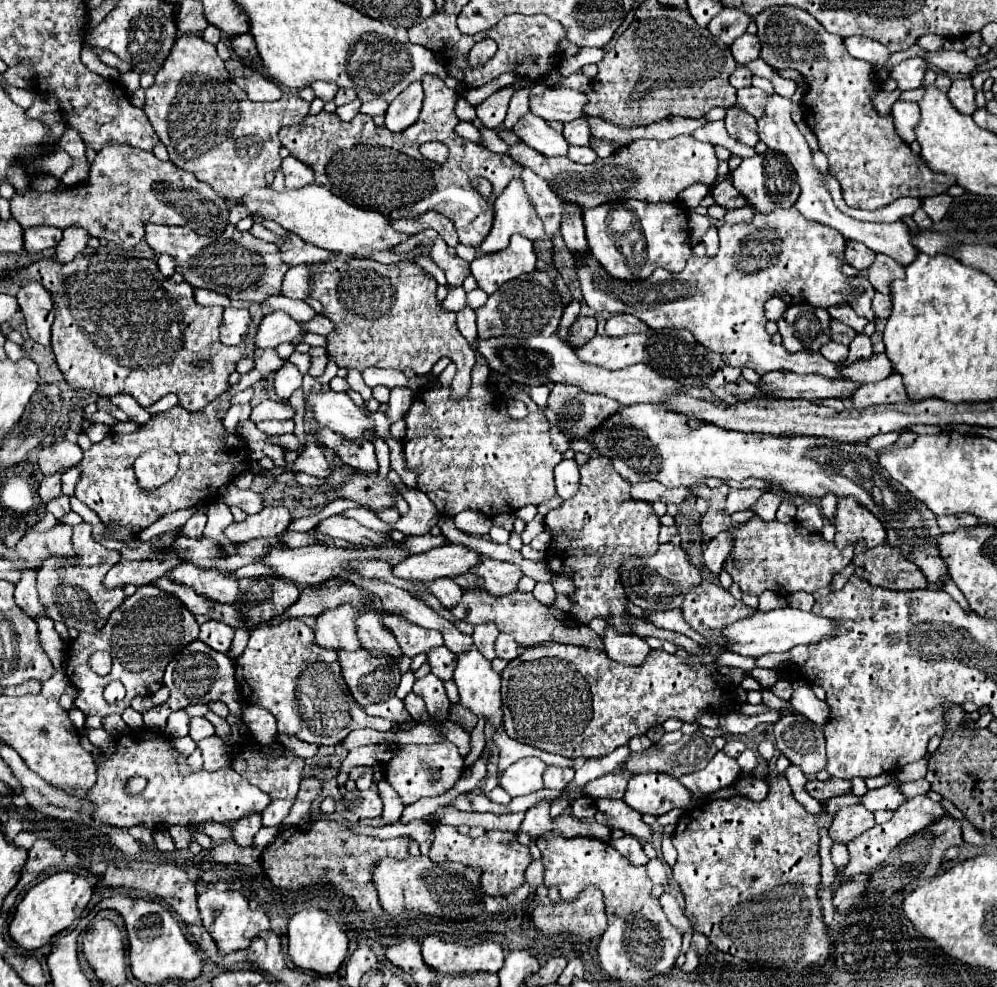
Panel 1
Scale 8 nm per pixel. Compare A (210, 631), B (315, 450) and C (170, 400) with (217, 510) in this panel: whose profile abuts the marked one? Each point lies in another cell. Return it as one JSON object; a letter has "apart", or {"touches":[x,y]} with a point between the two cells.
{"A":"apart","B":"apart","C":"apart"}

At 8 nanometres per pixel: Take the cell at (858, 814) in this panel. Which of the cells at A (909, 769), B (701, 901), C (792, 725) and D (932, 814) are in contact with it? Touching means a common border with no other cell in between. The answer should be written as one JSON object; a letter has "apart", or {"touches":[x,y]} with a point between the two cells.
{"A":"apart","B":{"touches":[832,821]},"C":"apart","D":{"touches":[862,834]}}

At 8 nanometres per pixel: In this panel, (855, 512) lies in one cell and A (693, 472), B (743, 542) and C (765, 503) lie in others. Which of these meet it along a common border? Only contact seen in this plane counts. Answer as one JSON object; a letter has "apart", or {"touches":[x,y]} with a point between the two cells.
{"A":{"touches":[869,512]},"B":{"touches":[844,547]},"C":"apart"}

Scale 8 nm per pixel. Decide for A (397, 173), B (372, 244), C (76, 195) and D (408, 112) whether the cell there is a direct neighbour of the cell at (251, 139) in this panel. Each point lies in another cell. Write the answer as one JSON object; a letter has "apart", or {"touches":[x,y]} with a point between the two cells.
{"A":{"touches":[289,127]},"B":{"touches":[253,189]},"C":{"touches":[202,181]},"D":"apart"}

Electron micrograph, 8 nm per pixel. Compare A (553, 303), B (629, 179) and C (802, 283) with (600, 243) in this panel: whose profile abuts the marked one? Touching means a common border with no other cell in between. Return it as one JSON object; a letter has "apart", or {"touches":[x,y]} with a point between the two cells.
{"A":"apart","B":{"touches":[631,198]},"C":{"touches":[637,279]}}

